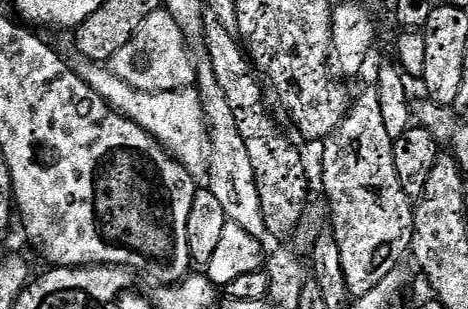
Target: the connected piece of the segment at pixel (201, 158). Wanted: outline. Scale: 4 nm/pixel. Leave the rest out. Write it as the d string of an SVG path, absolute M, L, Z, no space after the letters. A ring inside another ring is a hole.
M79 59L74 69L80 79L90 84L90 88L106 100L112 110L118 111L142 127L160 142L172 157L193 174L203 173L208 166L212 145L209 142L209 132L205 120L204 105L195 87L180 90L167 90L160 93L146 93L127 84L111 70L111 67L88 59Z

